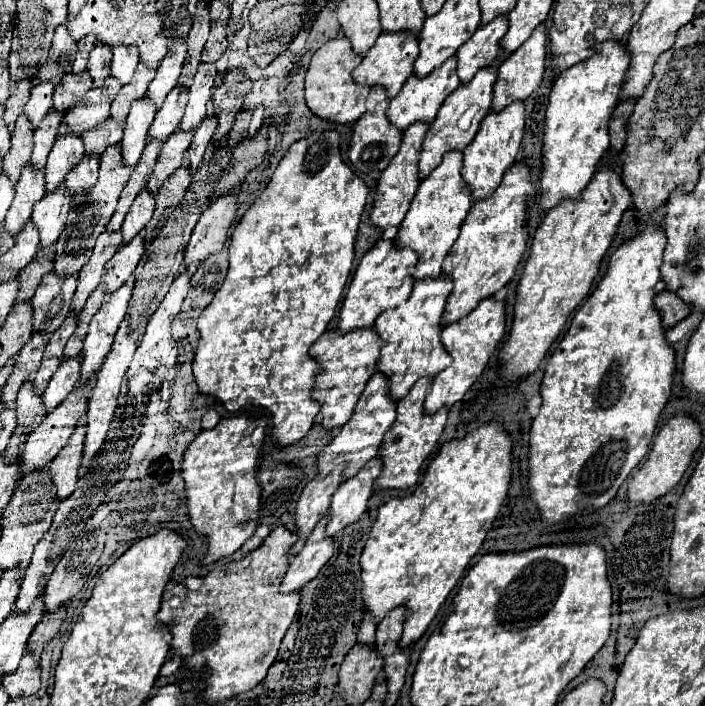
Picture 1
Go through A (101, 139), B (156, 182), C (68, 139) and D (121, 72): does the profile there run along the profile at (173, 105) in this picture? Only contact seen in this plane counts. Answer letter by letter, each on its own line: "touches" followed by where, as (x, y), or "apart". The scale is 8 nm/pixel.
A: apart
B: touches (170, 134)
C: apart
D: apart

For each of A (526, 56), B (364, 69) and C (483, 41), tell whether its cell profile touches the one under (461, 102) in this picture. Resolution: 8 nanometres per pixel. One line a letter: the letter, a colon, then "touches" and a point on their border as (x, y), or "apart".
A: touches (493, 90)
B: apart
C: touches (475, 73)

